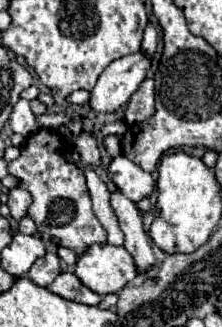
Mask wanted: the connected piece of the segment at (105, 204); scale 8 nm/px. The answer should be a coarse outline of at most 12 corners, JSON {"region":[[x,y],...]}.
{"region":[[83,168],[93,212],[109,236],[123,246],[125,238],[109,206],[109,190],[93,170]]}

